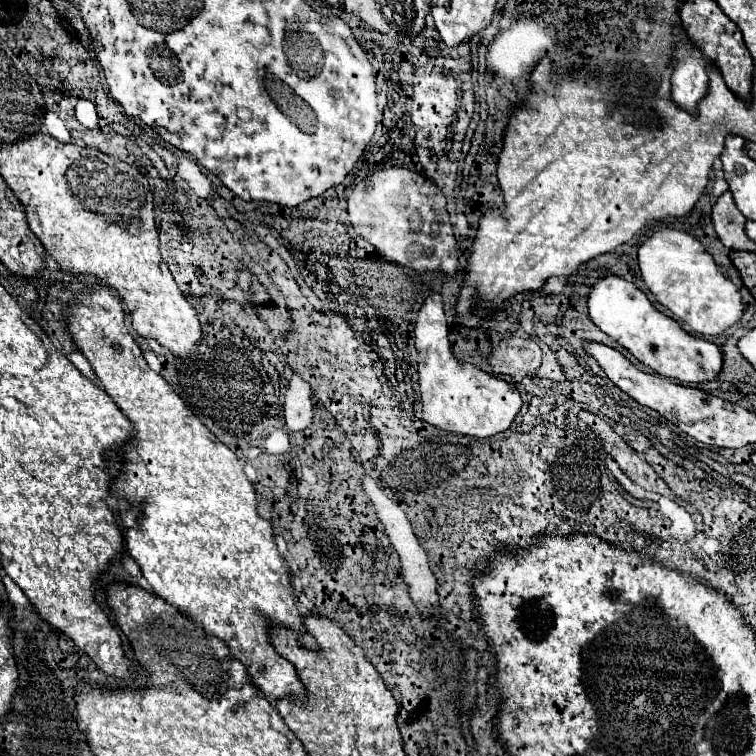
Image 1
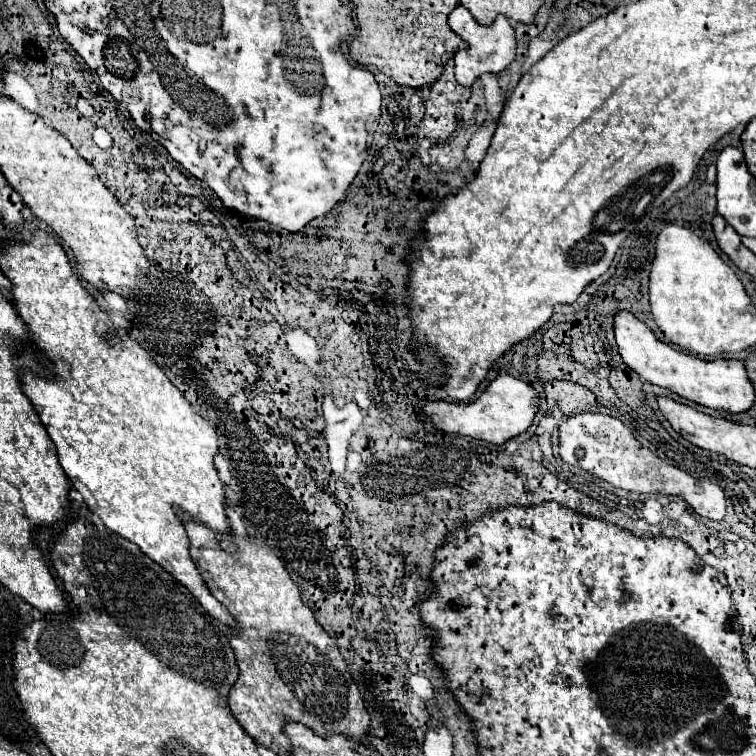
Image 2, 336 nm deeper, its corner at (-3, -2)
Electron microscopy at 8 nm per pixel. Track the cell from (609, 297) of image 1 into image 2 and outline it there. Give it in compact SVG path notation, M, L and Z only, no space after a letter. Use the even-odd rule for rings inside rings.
M621 311L615 315L615 339L619 345L619 355L623 361L641 375L641 379L665 387L687 401L699 403L703 407L725 411L725 413L743 413L749 411L755 403L755 391L745 375L745 365L739 359L717 359L717 361L703 361L691 357L683 351L671 349L667 343L659 341L655 333L639 321L635 315Z

